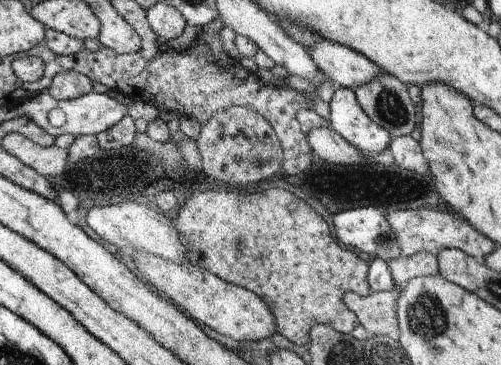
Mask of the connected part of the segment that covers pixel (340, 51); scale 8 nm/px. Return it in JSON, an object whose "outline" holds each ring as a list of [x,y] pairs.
{"outline":[[[326,38],[306,46],[305,50],[316,67],[337,87],[357,88],[386,73],[360,52]]]}

